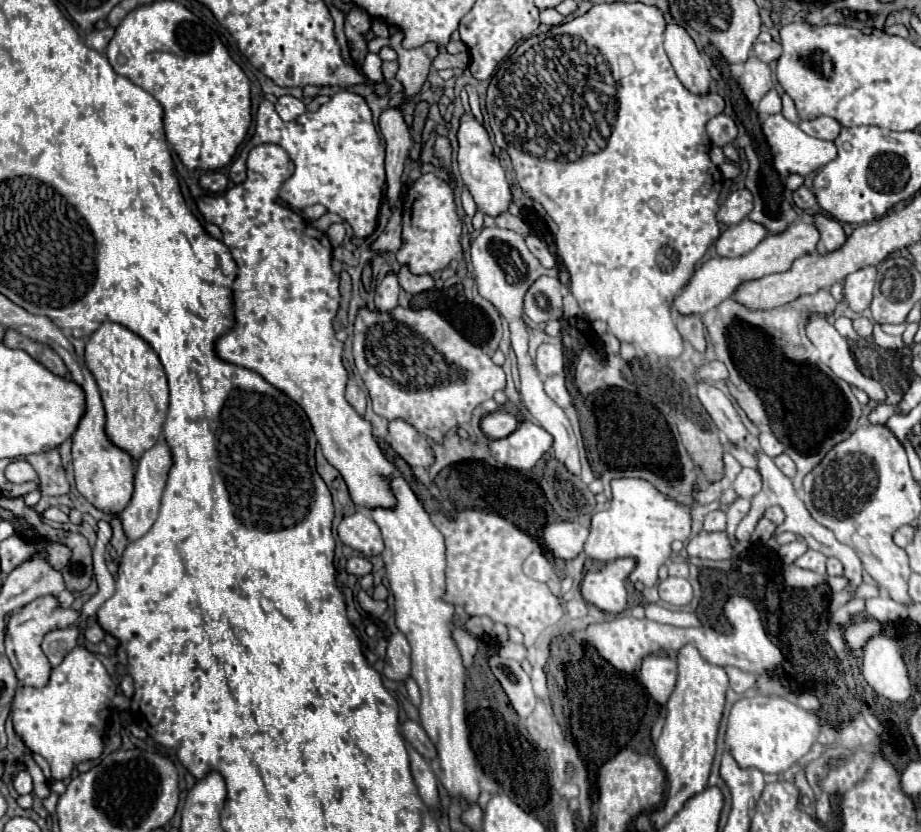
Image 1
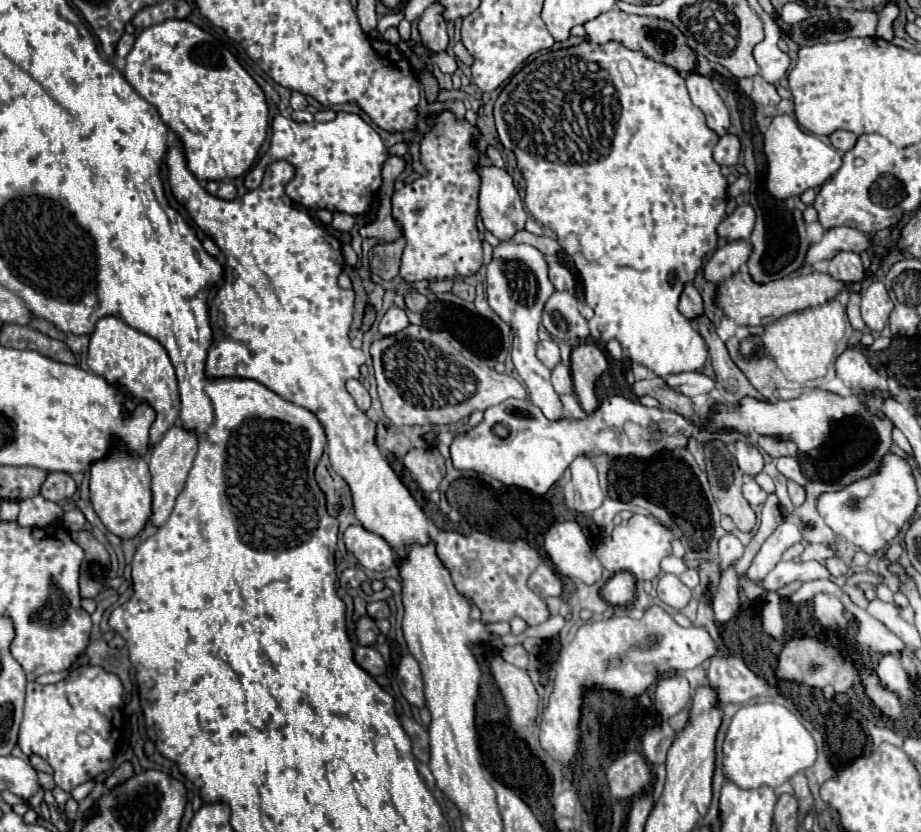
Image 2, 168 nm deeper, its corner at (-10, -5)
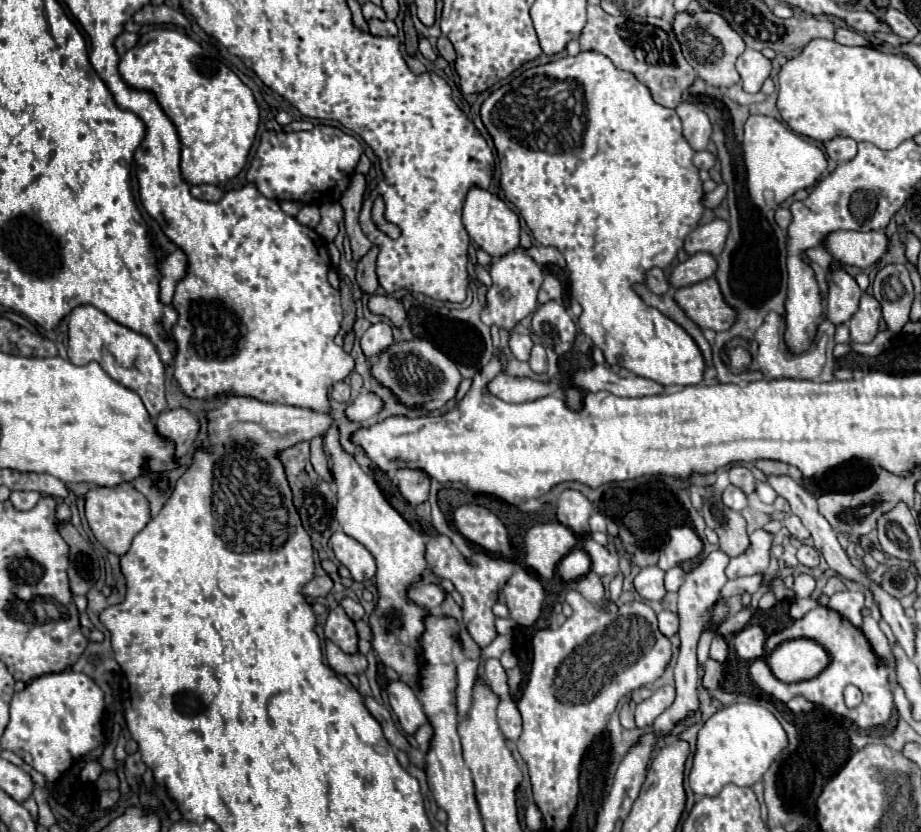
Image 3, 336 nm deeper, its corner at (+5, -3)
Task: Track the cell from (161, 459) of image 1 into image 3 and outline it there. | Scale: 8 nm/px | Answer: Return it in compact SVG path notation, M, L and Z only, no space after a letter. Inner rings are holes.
M172 408L172 410L164 410L156 418L156 428L160 436L176 442L176 456L182 458L194 444L200 430L200 422L190 410Z

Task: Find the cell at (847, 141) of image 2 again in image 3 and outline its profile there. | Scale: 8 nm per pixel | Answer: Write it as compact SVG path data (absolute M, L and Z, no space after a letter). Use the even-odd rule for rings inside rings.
M834 138L834 140L826 142L824 146L826 146L828 156L832 160L840 162L840 164L852 160L856 156L856 152L858 152L858 144L852 138Z

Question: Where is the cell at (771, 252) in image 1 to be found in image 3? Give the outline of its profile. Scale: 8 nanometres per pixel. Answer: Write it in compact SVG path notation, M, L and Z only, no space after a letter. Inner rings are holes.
M840 230L828 236L826 250L842 260L844 264L852 266L872 266L888 252L888 236L880 232L848 232Z

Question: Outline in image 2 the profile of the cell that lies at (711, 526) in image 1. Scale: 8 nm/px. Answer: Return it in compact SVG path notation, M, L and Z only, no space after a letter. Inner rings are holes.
M731 532L723 534L719 538L719 566L721 570L725 570L729 564L737 562L743 556L743 544L739 542L737 536L733 536Z

